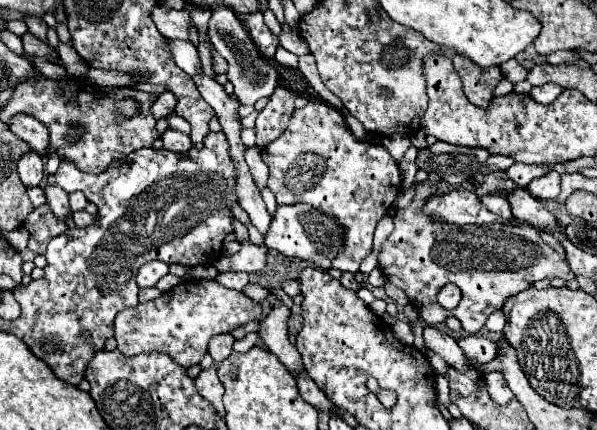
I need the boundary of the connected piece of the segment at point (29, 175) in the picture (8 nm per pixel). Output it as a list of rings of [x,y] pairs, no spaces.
[[[29,152],[19,162],[19,178],[25,188],[39,186],[43,178],[43,160],[37,156],[37,152]]]

